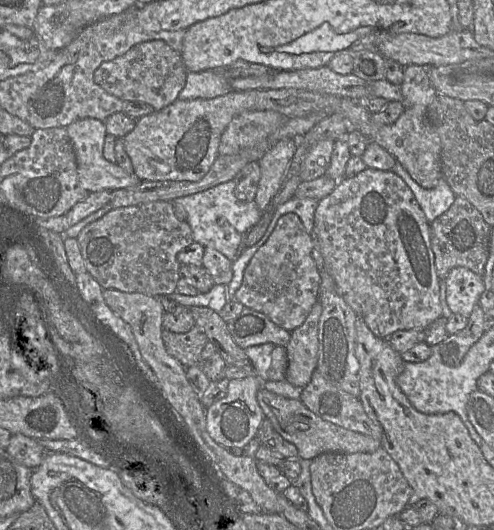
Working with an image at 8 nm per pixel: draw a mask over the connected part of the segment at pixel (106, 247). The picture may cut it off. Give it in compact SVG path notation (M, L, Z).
M163 200L112 209L100 219L85 226L76 239L87 272L103 289L138 292L154 297L170 295L176 291L177 282L181 277L181 264L177 255L194 242L190 225L175 216L171 201Z

